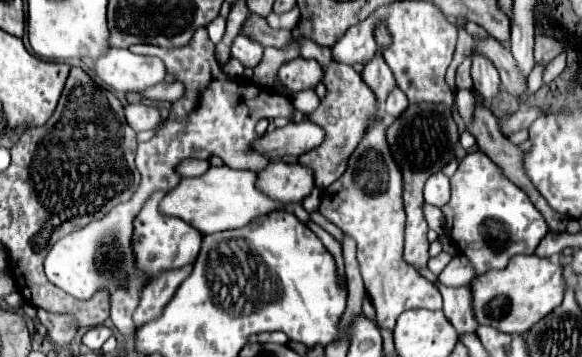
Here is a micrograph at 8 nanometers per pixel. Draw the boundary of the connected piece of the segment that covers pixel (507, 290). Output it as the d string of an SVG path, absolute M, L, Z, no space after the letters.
M515 255L505 271L485 271L481 279L475 277L471 281L469 289L473 295L473 313L479 325L495 327L501 333L523 335L533 323L559 307L565 281L561 265L549 259L539 259L537 255Z

